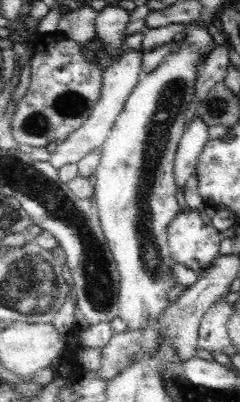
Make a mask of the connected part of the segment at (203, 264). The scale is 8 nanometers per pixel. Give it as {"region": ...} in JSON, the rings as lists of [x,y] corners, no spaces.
{"region":[[[179,210],[169,223],[168,246],[175,263],[181,263],[196,273],[205,271],[219,253],[220,231],[203,222],[201,212]]]}

